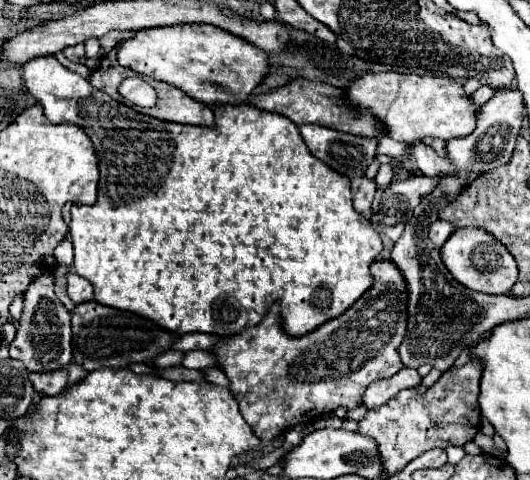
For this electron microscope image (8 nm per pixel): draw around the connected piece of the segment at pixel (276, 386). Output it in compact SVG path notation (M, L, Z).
M392 260L374 262L374 264L370 266L370 272L372 272L372 278L374 278L374 284L370 286L370 290L366 290L366 292L360 296L360 300L356 300L342 316L336 316L336 320L328 320L326 324L318 326L318 330L308 332L306 336L290 336L290 334L286 334L286 330L284 330L284 326L282 326L282 318L280 318L280 308L278 308L278 304L276 304L276 306L272 306L272 308L268 310L268 314L264 316L264 320L262 320L260 324L256 324L256 326L252 326L252 328L246 328L244 332L226 338L224 342L218 344L218 350L214 350L214 354L218 352L218 364L220 364L220 368L226 372L226 376L228 376L230 382L232 382L230 390L232 390L232 394L236 396L236 400L238 400L238 404L240 404L240 412L242 412L244 420L252 426L254 434L256 434L260 440L270 442L274 436L282 434L286 428L290 428L290 426L294 426L294 424L304 424L304 422L308 422L308 420L312 420L312 418L318 418L318 416L324 416L324 414L332 414L332 412L334 412L336 408L340 408L340 406L346 408L346 410L352 410L352 408L356 408L356 406L362 404L364 392L366 392L366 388L368 388L372 382L382 380L382 378L390 378L390 376L394 376L398 370L402 370L402 360L400 360L400 356L398 356L398 346L400 346L402 340L404 340L406 324L408 324L408 312L406 312L408 288L406 288L406 280L404 280L402 272L398 272L398 266L396 266Z

